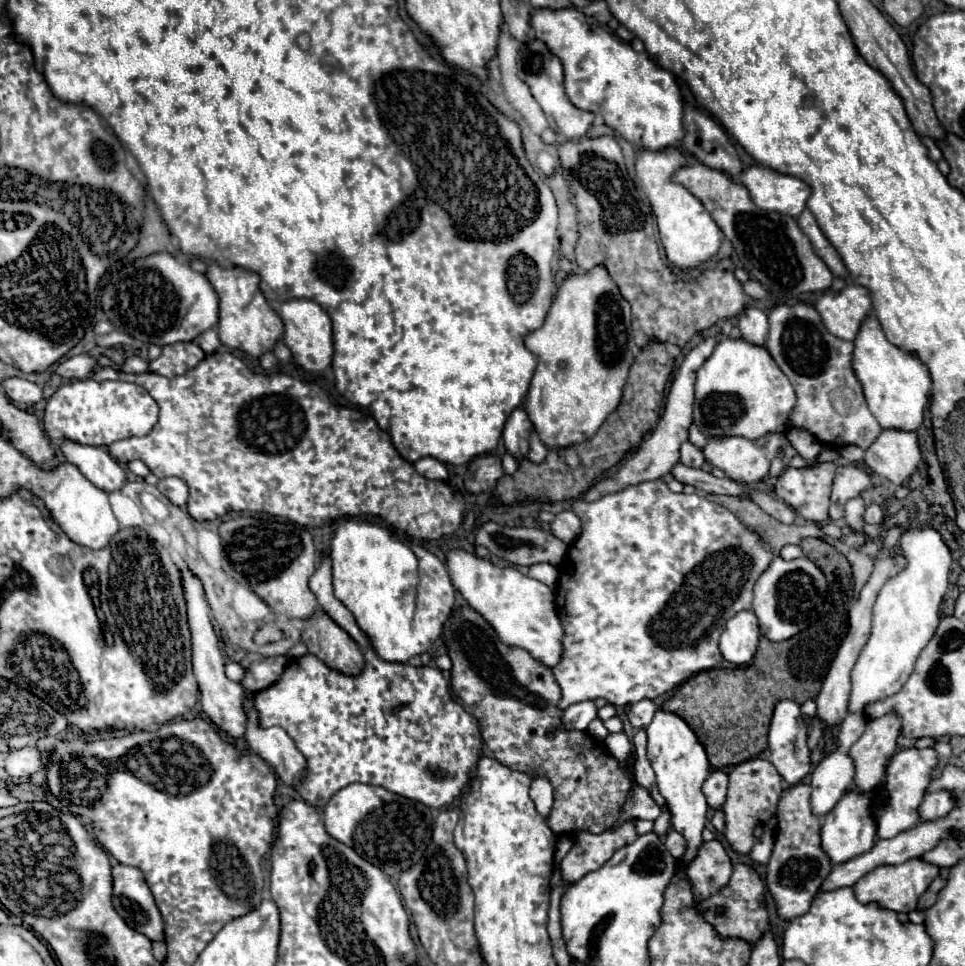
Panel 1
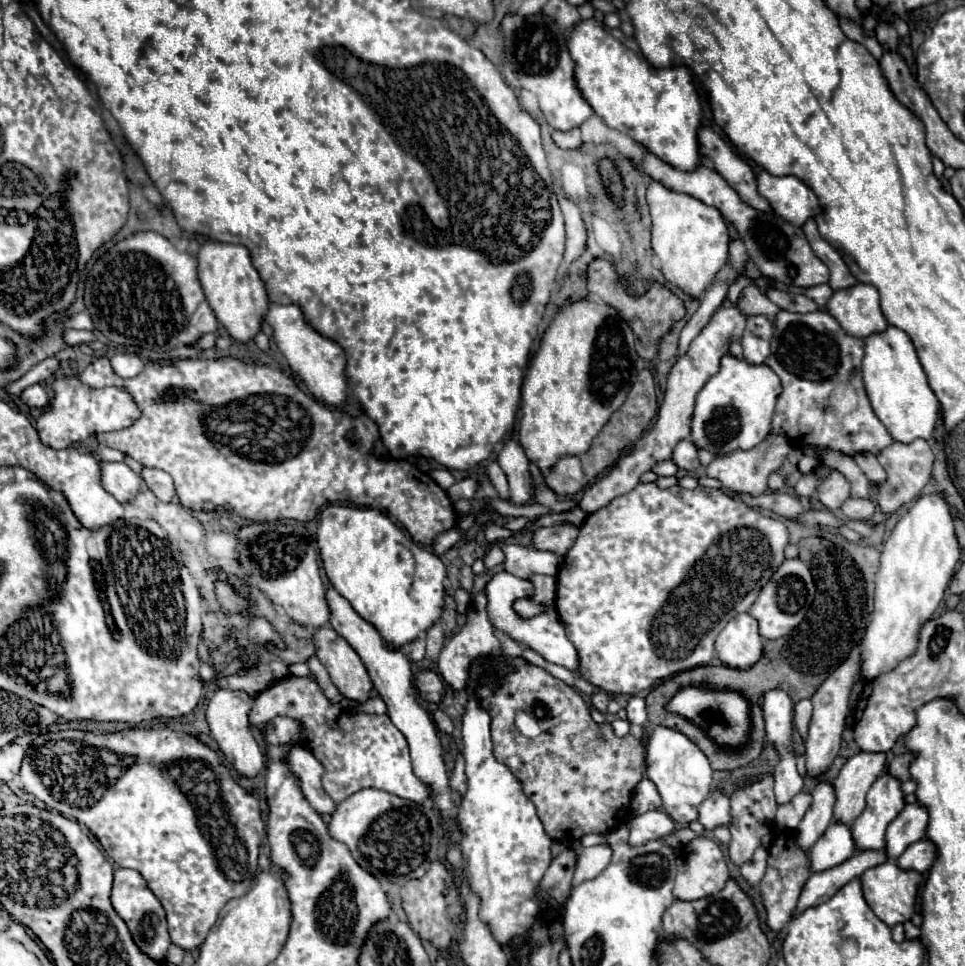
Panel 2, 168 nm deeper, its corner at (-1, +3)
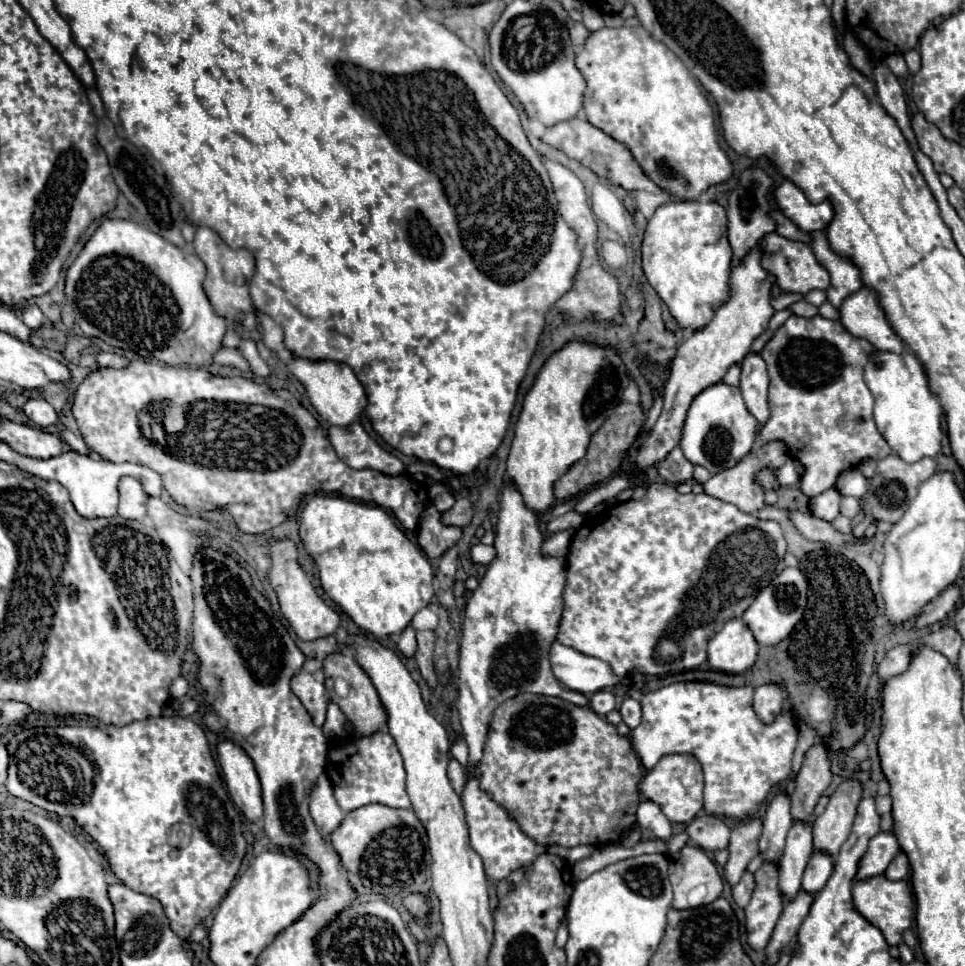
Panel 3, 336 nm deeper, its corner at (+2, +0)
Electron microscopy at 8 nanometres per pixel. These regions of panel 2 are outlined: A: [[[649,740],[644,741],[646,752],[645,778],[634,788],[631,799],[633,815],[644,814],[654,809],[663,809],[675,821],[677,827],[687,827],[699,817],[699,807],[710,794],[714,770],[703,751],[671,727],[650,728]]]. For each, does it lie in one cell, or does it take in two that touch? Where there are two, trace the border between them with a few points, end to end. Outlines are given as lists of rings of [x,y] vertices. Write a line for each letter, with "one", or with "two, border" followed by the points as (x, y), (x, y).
A: two, border (645, 777), (657, 789), (662, 808)

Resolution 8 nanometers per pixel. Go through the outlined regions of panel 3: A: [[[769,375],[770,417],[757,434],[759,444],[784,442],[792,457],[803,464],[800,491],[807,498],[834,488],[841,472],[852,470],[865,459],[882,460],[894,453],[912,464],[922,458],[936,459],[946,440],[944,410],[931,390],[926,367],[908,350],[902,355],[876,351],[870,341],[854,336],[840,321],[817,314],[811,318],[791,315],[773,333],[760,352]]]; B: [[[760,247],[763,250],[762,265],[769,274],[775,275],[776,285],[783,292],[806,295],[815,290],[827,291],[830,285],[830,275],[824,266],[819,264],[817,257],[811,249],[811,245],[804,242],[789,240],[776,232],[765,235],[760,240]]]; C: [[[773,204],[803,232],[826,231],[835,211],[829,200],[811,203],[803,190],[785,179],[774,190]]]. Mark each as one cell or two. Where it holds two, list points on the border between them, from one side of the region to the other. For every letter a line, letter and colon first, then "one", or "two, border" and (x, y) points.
A: two, border (876, 351), (863, 369), (863, 381), (873, 399), (873, 418), (876, 429), (892, 452)
B: one
C: one

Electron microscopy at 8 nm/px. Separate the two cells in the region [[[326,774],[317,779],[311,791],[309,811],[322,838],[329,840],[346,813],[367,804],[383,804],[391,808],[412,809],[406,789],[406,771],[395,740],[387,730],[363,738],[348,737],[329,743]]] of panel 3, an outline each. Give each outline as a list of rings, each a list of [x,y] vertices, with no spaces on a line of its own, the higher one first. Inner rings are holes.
[[[387,730],[363,738],[350,736],[344,741],[332,741],[329,743],[325,771],[333,783],[334,796],[343,812],[353,812],[367,804],[412,809],[403,758]]]
[[[323,774],[317,779],[314,791],[311,791],[309,811],[321,837],[326,840],[345,819],[346,812],[338,806],[329,775]]]

